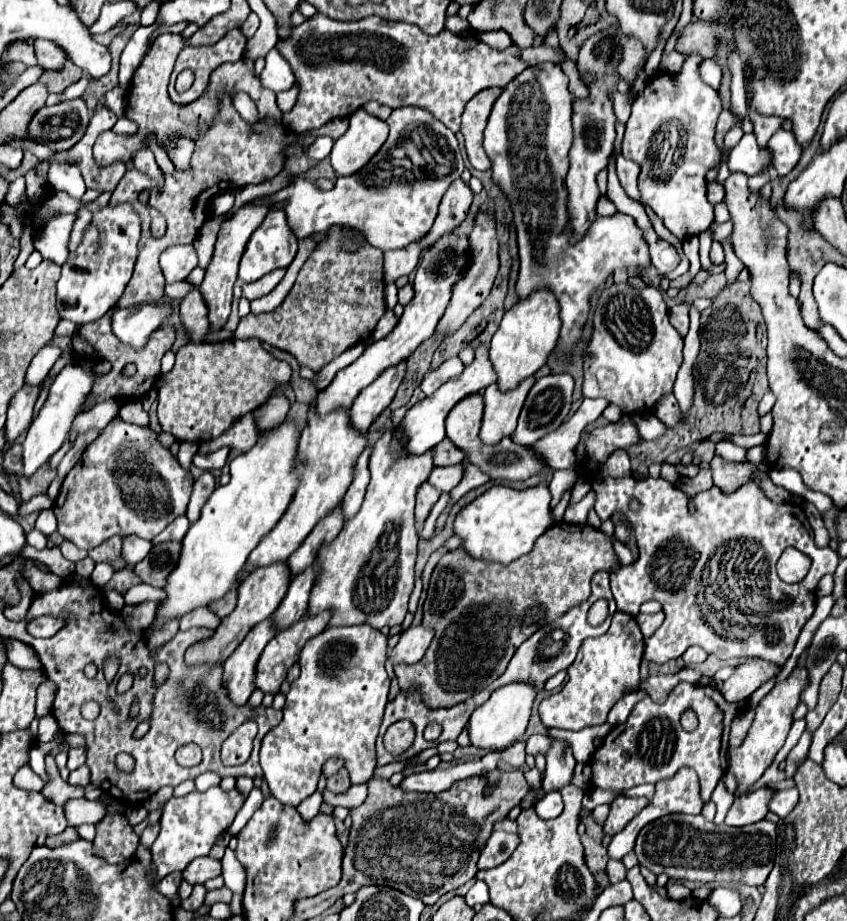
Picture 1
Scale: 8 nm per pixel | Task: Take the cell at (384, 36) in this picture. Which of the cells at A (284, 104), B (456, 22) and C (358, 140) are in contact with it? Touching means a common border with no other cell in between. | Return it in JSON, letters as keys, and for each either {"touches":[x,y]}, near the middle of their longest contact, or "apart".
{"A":{"touches":[296,99]},"B":{"touches":[452,31]},"C":{"touches":[354,111]}}

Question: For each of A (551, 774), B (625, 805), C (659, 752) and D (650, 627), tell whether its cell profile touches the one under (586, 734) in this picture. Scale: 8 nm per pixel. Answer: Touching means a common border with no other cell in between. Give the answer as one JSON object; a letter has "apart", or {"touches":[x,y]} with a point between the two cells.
{"A":{"touches":[569,746]},"B":"apart","C":{"touches":[592,755]},"D":"apart"}

